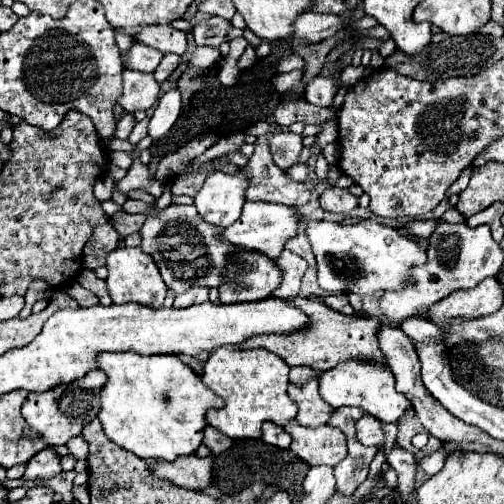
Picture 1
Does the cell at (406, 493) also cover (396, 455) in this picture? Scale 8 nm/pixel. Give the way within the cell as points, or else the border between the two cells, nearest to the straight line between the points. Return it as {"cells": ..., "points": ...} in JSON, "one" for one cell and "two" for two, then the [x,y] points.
{"cells":"one","points":[[407,476],[398,467]]}

